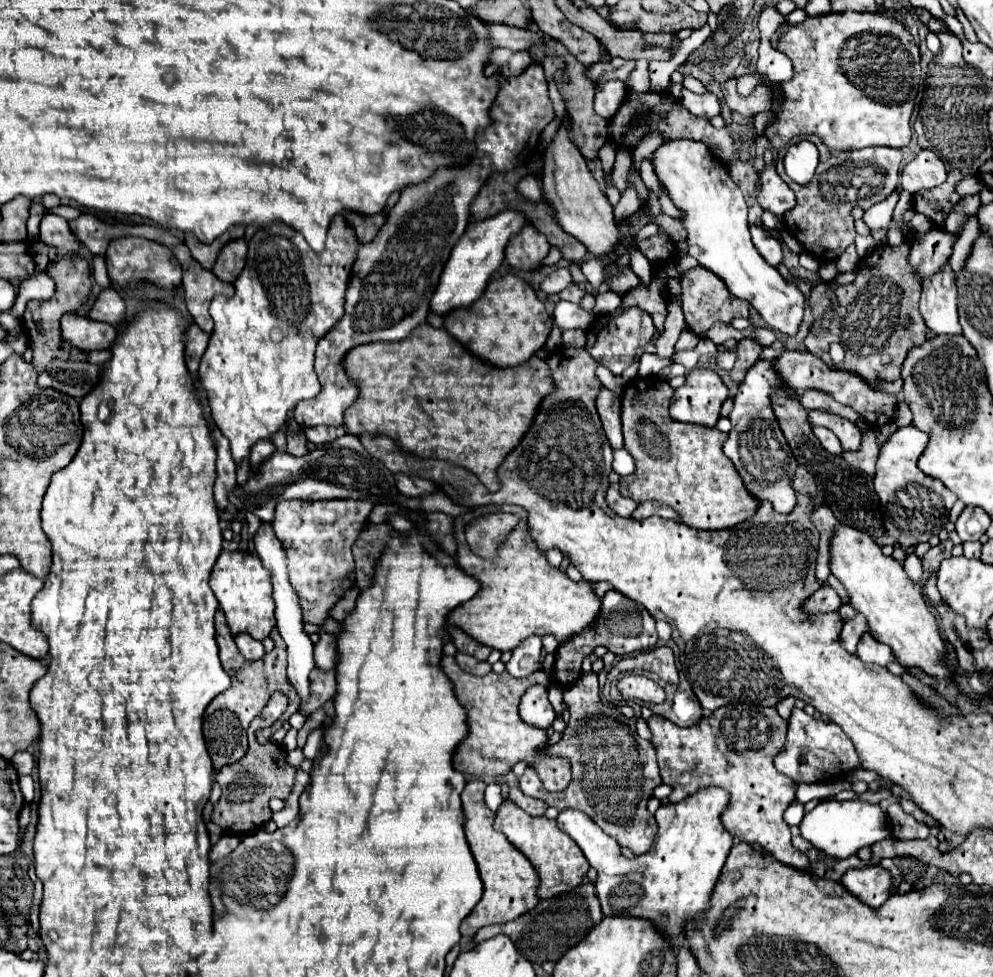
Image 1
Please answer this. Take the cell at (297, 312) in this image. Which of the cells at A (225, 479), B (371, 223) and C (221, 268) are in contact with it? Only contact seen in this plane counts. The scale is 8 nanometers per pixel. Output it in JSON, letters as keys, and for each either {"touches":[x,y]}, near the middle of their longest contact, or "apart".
{"A":{"touches":[228,441]},"B":{"touches":[351,227]},"C":{"touches":[244,264]}}

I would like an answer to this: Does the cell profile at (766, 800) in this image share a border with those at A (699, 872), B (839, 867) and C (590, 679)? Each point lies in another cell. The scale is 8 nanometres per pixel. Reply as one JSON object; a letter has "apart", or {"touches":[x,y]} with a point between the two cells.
{"A":{"touches":[722,813]},"B":{"touches":[803,853]},"C":{"touches":[656,760]}}

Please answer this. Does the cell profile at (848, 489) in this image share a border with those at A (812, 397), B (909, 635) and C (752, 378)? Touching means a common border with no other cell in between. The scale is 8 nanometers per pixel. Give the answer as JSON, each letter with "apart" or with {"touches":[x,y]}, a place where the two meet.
{"A":{"touches":[803,407]},"B":{"touches":[858,529]},"C":{"touches":[778,421]}}

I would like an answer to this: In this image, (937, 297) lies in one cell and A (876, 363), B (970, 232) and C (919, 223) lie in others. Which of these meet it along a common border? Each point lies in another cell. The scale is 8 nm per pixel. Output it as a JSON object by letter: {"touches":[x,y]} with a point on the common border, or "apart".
{"A":{"touches":[918,306]},"B":{"touches":[952,268]},"C":"apart"}

